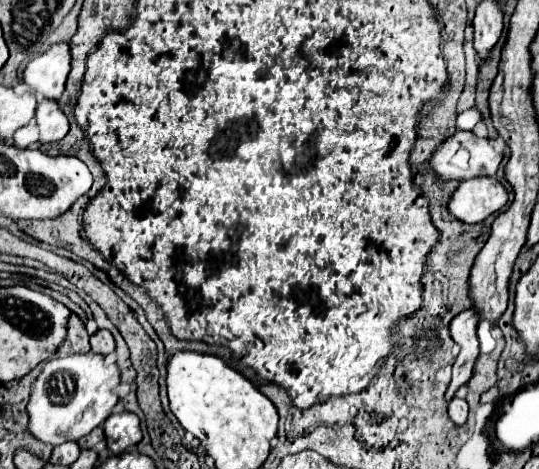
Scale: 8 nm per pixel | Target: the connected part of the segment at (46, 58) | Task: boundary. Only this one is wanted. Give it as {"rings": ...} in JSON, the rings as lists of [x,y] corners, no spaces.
{"rings":[[[68,43],[54,45],[44,55],[32,59],[24,69],[24,83],[34,91],[38,101],[54,99],[58,101],[70,71]]]}

